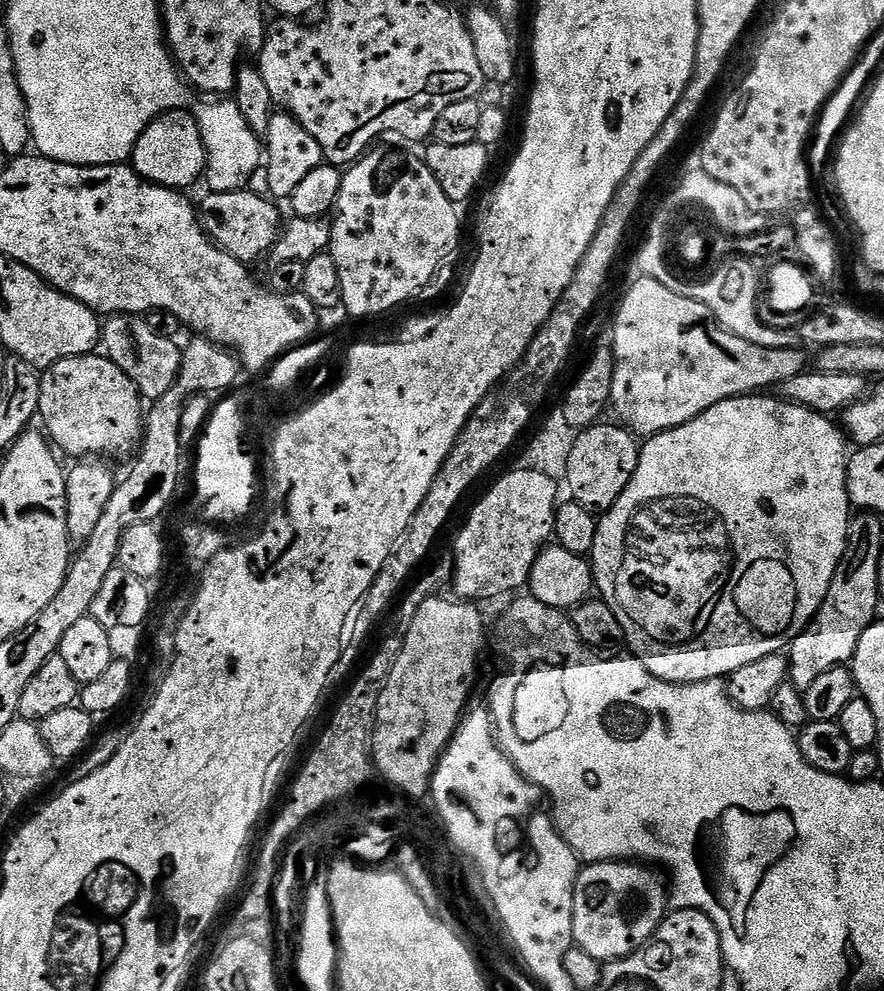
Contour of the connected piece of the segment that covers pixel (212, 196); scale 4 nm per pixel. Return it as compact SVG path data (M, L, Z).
M247 190L238 192L209 191L204 201L199 201L200 224L209 238L224 252L229 252L235 260L251 265L259 256L267 257L282 231L280 212L271 204L271 199Z

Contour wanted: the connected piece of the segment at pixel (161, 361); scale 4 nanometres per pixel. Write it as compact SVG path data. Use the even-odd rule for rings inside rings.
M112 314L102 324L102 352L136 384L141 397L155 402L174 386L180 373L181 345L158 334L140 314ZM149 396L149 397L148 397Z

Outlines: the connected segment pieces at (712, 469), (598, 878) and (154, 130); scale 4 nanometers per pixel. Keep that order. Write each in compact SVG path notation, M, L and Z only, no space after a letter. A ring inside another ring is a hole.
M772 394L735 396L726 402L710 406L698 418L677 428L660 432L643 441L630 486L622 490L622 498L614 502L608 512L599 517L594 534L594 546L590 553L592 578L597 593L610 598L614 618L624 631L627 651L654 674L654 678L671 684L693 684L707 680L724 680L734 670L766 658L766 654L784 652L794 638L822 606L830 590L830 582L842 562L842 554L848 548L848 522L850 501L848 498L849 445L845 433L835 419L823 412L804 408L801 404L789 404Z
M619 860L581 867L576 874L572 907L572 938L575 947L601 962L621 960L643 948L652 939L670 908L670 896L666 891L665 881L663 884L651 871L655 872L643 863Z
M173 110L164 112L146 130L132 151L131 167L136 173L149 180L151 184L160 184L164 188L188 190L196 179L205 175L208 166L208 150L204 144L203 132L195 115L191 111Z

